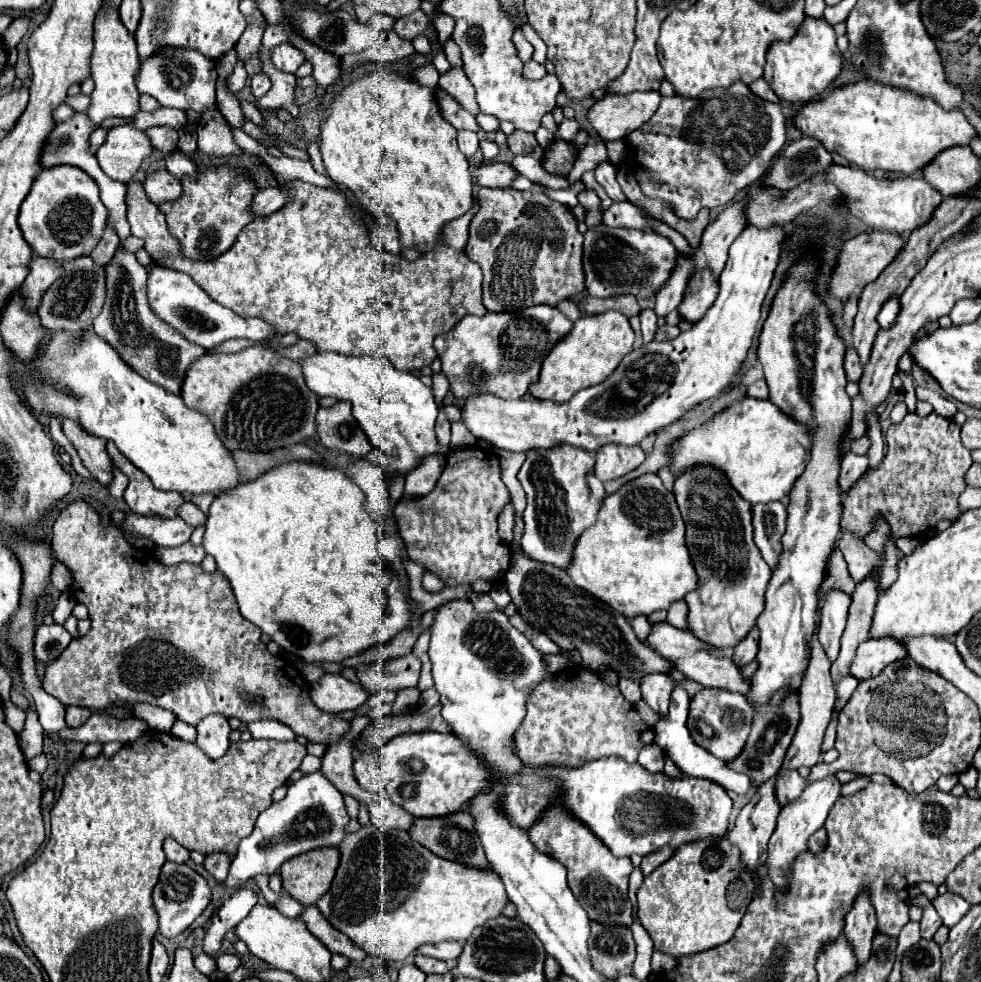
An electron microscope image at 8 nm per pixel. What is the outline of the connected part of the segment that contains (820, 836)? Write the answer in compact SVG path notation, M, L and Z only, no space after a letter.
M820 828L814 836L810 836L810 840L808 840L810 852L812 852L812 854L820 854L820 852L826 848L826 844L828 844L826 838L828 838L828 836L826 836L826 830L824 830L824 828Z

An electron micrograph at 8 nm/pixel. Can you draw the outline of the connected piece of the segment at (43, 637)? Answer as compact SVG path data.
M40 624L36 630L36 660L42 664L48 664L50 660L56 660L64 648L70 644L72 636L58 624Z

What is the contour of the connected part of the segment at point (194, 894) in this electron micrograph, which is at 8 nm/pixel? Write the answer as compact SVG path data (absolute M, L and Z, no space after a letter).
M170 860L164 862L160 880L154 886L154 906L158 912L160 932L164 936L174 938L186 928L190 928L190 924L206 910L208 902L210 902L210 886L196 870L192 870L188 864L172 864Z

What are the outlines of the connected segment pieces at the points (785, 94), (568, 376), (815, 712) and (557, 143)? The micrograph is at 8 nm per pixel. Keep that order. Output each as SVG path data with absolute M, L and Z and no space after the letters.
M810 16L804 18L796 36L786 42L776 42L766 54L766 68L764 80L776 92L780 100L786 102L806 102L822 94L824 88L838 76L842 70L842 54L836 46L836 34L826 20L812 20Z
M608 310L600 316L582 316L574 322L572 332L568 332L564 340L558 340L556 348L546 356L540 380L530 386L530 394L546 400L570 400L580 388L590 388L592 384L606 380L618 368L620 360L632 352L632 344L634 332L622 312Z
M816 636L812 640L812 656L810 656L810 664L808 664L808 672L804 674L804 682L800 686L800 724L798 730L794 734L794 740L788 748L786 760L782 764L782 770L798 770L800 766L814 766L820 760L822 754L822 740L824 740L824 732L832 720L832 710L834 710L834 702L836 702L836 694L832 688L832 678L830 678L830 660L826 658L822 646L818 644Z
M554 140L548 148L544 149L543 168L552 175L560 175L560 172L566 176L572 168L572 162L576 160L576 150L564 142L564 140Z

